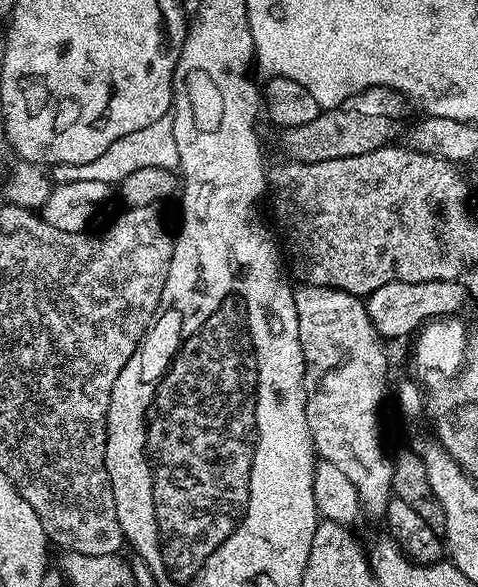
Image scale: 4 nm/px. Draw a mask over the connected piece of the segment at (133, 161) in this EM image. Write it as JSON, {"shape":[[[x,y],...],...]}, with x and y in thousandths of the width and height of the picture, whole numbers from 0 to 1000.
{"shape":[[[354,193],[303,220],[251,233],[199,274],[182,276],[176,281],[111,279],[105,288],[105,302],[119,313],[144,312],[146,308],[205,307],[228,315],[243,315],[280,295],[282,290],[301,286],[364,288],[372,283],[372,247],[366,245],[362,199]]]}

